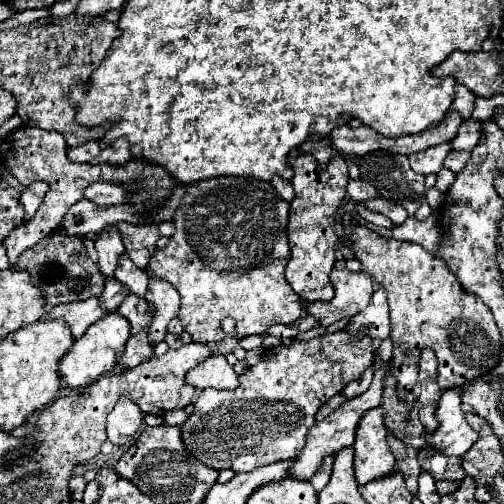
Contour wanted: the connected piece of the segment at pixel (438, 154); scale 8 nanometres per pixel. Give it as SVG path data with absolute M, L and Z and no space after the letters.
M439 144L439 146L431 146L427 150L409 154L409 162L411 162L411 170L417 174L437 174L443 168L443 160L445 156L451 152L449 144Z

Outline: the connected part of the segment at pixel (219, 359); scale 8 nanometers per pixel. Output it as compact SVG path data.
M209 356L193 370L187 372L187 382L195 388L217 388L217 390L235 390L239 386L239 378L233 372L233 366L225 360L225 356Z

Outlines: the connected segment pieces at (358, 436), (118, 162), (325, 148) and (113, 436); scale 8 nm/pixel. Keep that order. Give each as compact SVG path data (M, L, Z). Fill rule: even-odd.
M371 408L359 420L355 432L355 478L359 484L367 484L377 476L387 476L395 468L395 456L387 446L387 428L383 424L383 412Z
M119 138L119 140L115 140L109 148L107 148L107 158L105 158L105 162L107 164L111 164L111 166L123 166L129 158L131 158L131 154L129 154L129 142L125 142L125 138Z
M323 138L323 140L307 140L299 147L299 154L305 153L311 154L317 160L319 166L327 166L329 158L333 156L327 138Z
M121 396L117 400L117 406L107 416L107 438L117 446L129 444L141 430L141 422L143 412L139 406L129 396Z

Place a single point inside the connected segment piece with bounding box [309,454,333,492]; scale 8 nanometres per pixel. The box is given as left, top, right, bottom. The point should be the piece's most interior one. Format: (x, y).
(321, 478)

